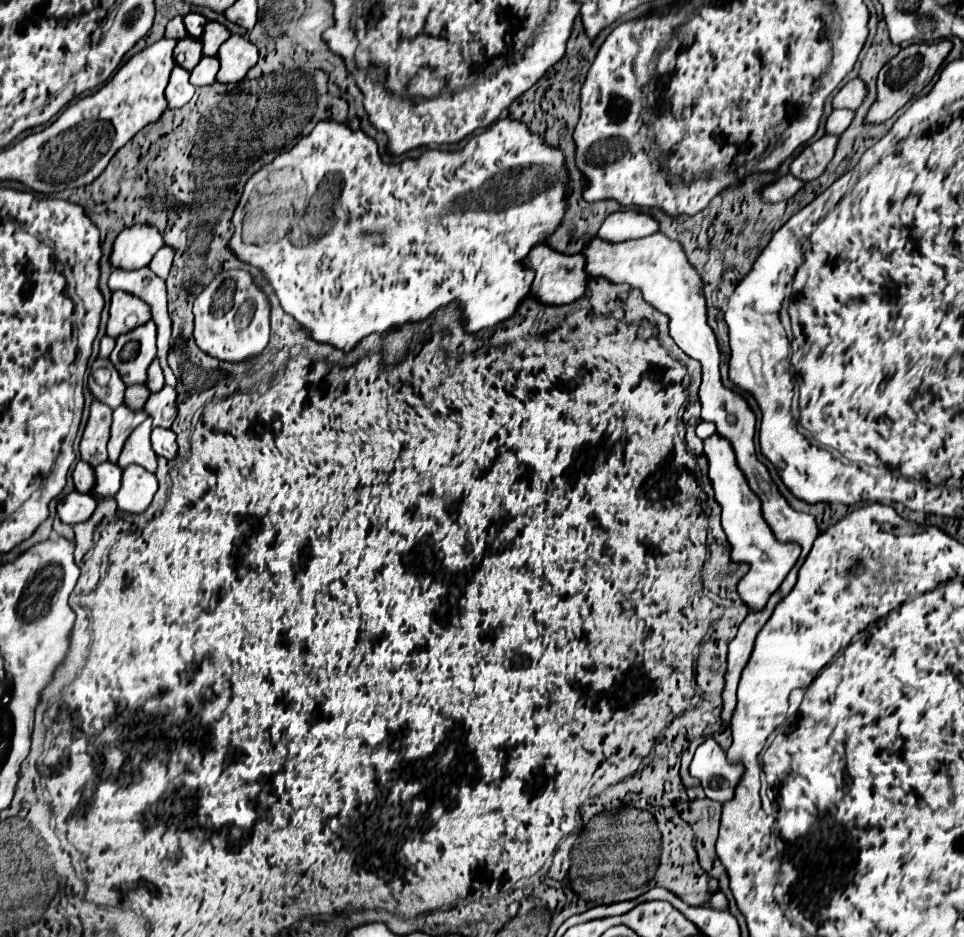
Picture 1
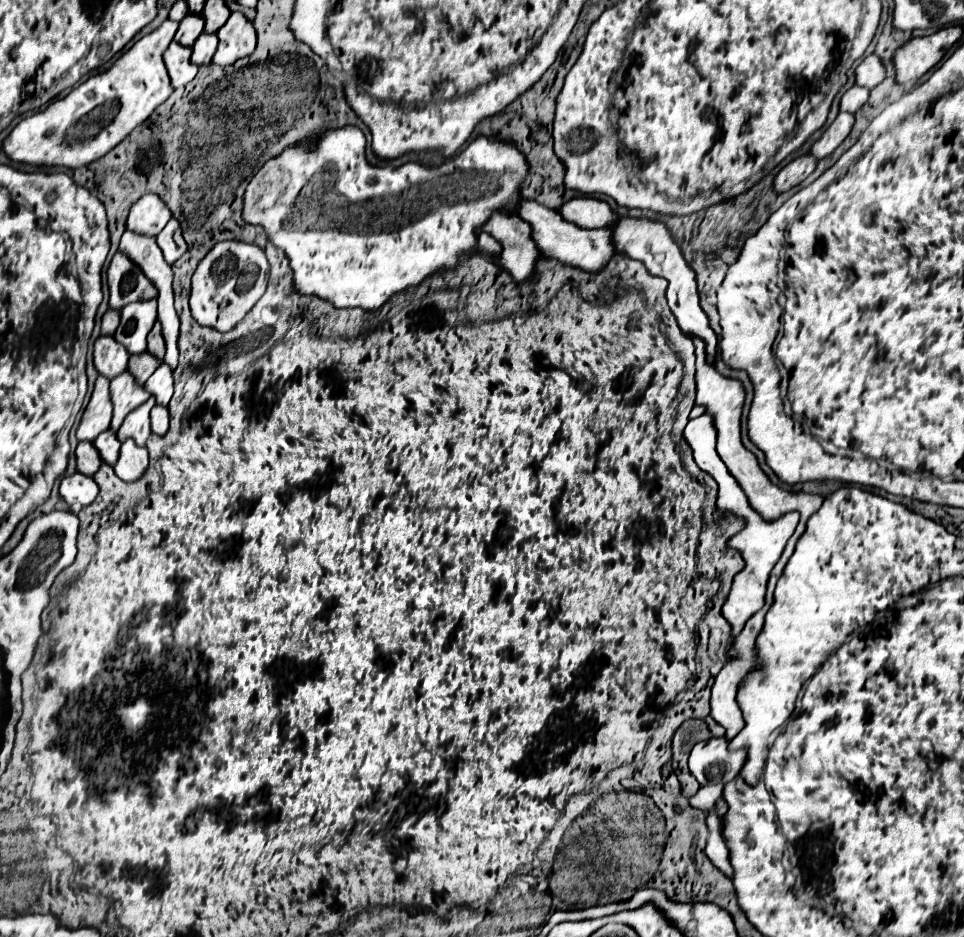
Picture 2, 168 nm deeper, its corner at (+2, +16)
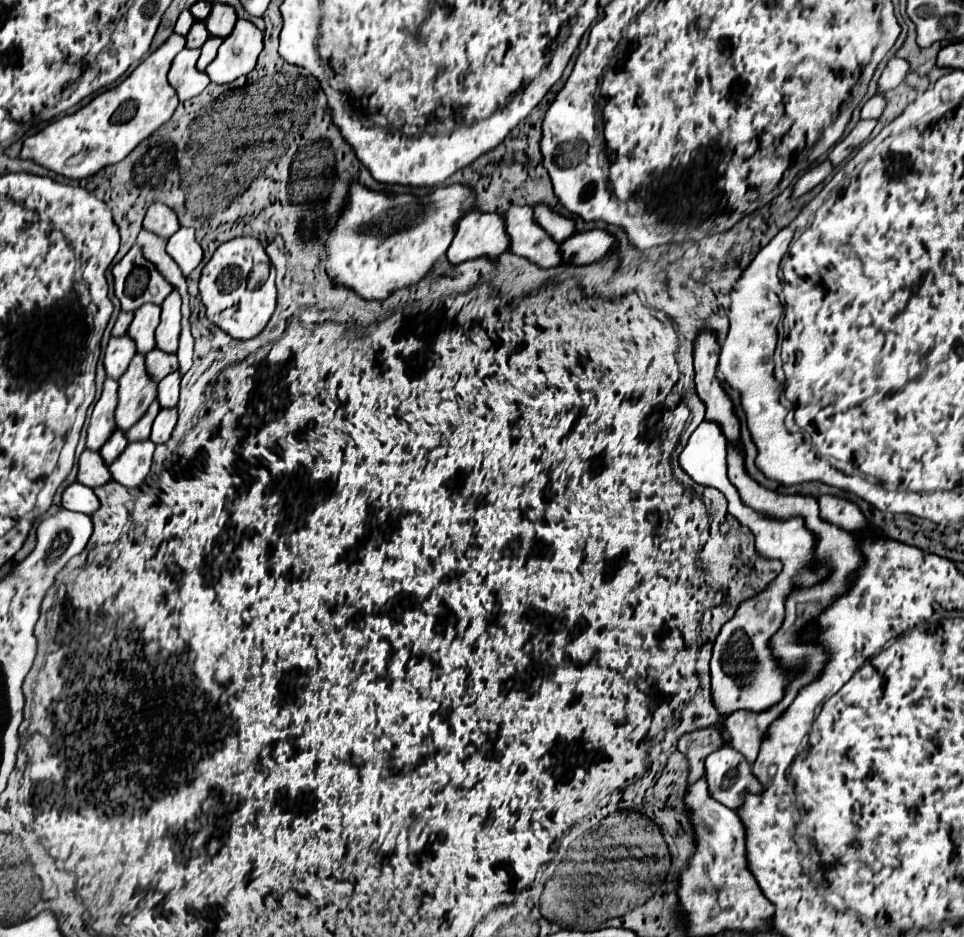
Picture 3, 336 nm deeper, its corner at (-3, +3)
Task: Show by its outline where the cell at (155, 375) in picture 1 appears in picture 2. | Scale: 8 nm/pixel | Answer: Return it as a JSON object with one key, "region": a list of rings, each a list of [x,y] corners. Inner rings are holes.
{"region":[[[156,322],[154,324],[154,328],[150,330],[150,334],[148,334],[148,352],[152,354],[152,356],[156,356],[160,362],[164,360],[164,338],[160,336],[160,324]]]}

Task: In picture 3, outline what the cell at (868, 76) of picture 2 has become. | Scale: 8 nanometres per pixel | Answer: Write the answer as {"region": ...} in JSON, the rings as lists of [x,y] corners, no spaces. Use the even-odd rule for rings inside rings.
{"region":[[[893,57],[893,59],[887,63],[887,67],[885,67],[885,71],[883,71],[881,79],[879,79],[879,89],[881,89],[881,93],[885,93],[885,91],[889,91],[889,89],[895,89],[895,87],[905,79],[907,71],[909,71],[909,63],[907,63],[905,59]]]}

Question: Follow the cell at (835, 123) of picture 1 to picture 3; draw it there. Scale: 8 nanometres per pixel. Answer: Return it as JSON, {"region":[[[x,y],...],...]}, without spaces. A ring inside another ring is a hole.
{"region":[[[875,95],[861,109],[861,119],[879,119],[881,113],[883,113],[883,109],[885,109],[885,105],[887,105],[885,95]]]}

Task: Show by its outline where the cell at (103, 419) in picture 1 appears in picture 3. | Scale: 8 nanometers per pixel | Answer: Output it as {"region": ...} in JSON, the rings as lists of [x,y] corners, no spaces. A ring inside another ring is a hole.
{"region":[[[105,379],[103,385],[103,393],[101,399],[97,401],[91,421],[89,421],[89,429],[87,429],[87,449],[91,451],[99,451],[103,447],[103,443],[107,441],[107,437],[113,433],[115,425],[115,407],[117,407],[117,381],[113,379]]]}

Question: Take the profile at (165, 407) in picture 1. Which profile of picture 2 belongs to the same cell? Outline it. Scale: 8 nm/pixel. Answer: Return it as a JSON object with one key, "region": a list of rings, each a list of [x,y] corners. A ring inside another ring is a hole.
{"region":[[[162,362],[158,370],[146,380],[144,388],[156,398],[156,404],[168,406],[172,394],[174,394],[174,380],[172,380],[172,370]]]}

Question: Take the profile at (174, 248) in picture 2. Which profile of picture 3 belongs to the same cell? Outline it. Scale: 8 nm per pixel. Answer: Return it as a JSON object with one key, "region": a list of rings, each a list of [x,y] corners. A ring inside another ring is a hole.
{"region":[[[181,227],[177,233],[173,233],[167,243],[167,253],[177,261],[181,271],[189,275],[203,259],[203,249],[195,239],[195,229]]]}

